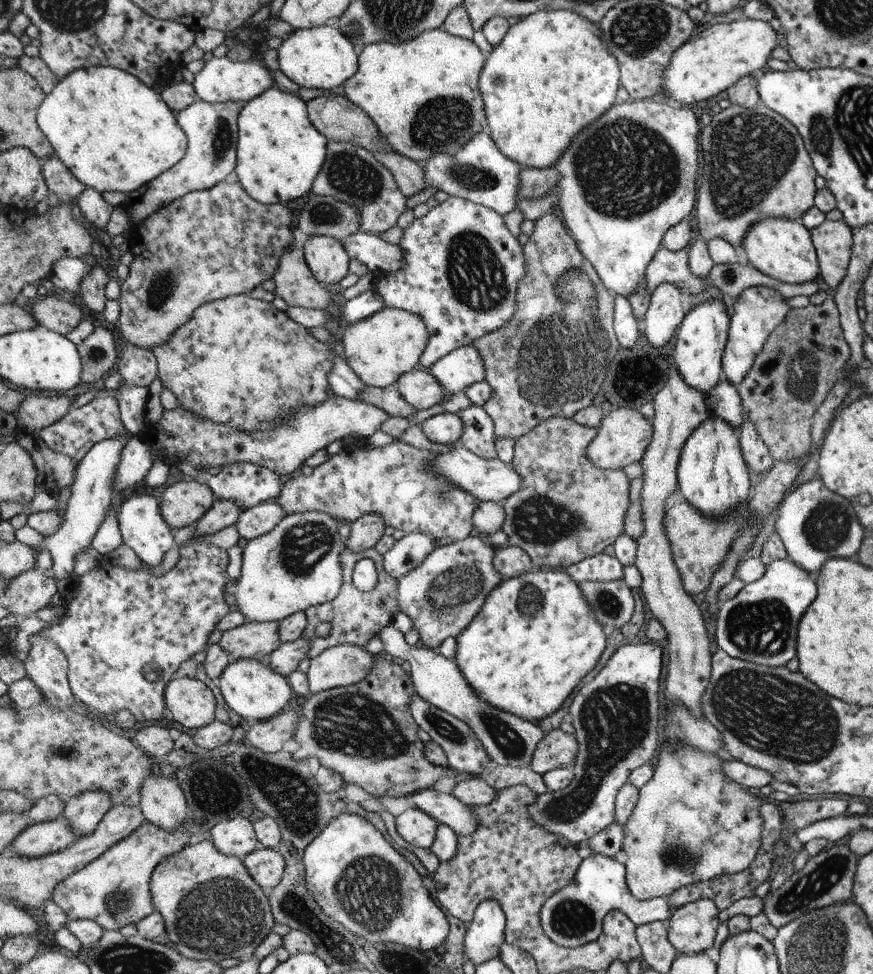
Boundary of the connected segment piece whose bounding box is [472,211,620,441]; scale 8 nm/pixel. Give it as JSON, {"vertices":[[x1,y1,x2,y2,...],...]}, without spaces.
{"vertices":[[551,211,534,221,534,232,523,246,527,276,517,288,517,312,500,330,484,335,474,345,484,356,485,381,492,387,491,397,483,406,495,424,498,439,522,439,544,419,558,415,573,417,579,410,592,405,598,394,608,364,618,352,614,329,615,297,605,287,597,270,583,255,568,234,557,211]]}

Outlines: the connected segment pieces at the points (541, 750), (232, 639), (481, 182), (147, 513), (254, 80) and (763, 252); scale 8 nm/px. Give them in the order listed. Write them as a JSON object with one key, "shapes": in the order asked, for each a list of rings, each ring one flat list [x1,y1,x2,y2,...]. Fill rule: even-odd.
{"shapes":[[[553,729,536,747,530,768,541,775,562,767,572,769,578,752,579,741,574,734]],[[248,621,223,632,218,644,227,650,234,660,266,660,271,652,282,646,278,621]],[[488,132,475,134,454,156,436,153,424,163,420,163,420,166,424,169,427,186,443,190,449,196,495,209,501,215,508,214,517,207,520,165,500,152,495,139]],[[149,491,129,497,120,507,117,517,123,542,132,548,146,565,158,566,164,554,174,546,174,531,162,516,159,500,151,496]],[[228,56,213,57,205,63,194,77,193,87,198,99,207,103,225,103,230,101,246,101,255,99,275,84,274,72,264,68,258,61,233,61]],[[780,217,757,220,748,230,740,250,744,261,780,282,802,284,814,280,819,274,819,257,811,232,801,221]]]}

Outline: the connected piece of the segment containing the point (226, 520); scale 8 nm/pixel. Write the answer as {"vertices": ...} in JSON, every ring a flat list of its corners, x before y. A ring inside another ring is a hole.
{"vertices":[[215,499,212,508,194,524,197,528,196,536,211,535,227,526,234,525,238,514,242,511,244,511,243,508,236,501]]}

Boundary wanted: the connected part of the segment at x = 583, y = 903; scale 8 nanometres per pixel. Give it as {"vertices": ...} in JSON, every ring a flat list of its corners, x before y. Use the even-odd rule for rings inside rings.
{"vertices":[[594,853,584,859,575,876,575,882,564,887,562,891,551,896,542,908,542,925,544,932,556,943,564,947,579,947,590,943,602,932,603,920,609,911,620,909,636,925,665,921,670,916,665,897,640,900,629,889,626,879,626,864,615,859]]}

